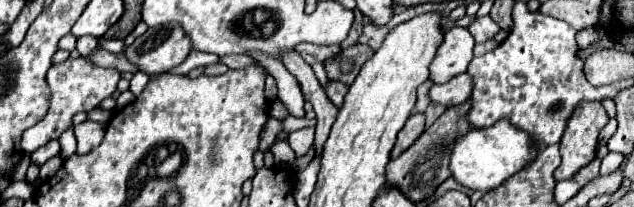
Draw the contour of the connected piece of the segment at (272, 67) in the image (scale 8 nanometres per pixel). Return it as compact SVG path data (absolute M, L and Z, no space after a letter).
M247 52L247 56L251 56L253 60L257 60L257 64L261 64L267 74L271 74L277 80L277 88L279 88L279 98L283 100L283 104L287 106L289 114L295 118L303 118L303 96L301 96L301 88L299 82L287 72L287 68L283 68L283 64L275 58L269 58L267 54L255 54L255 52Z

